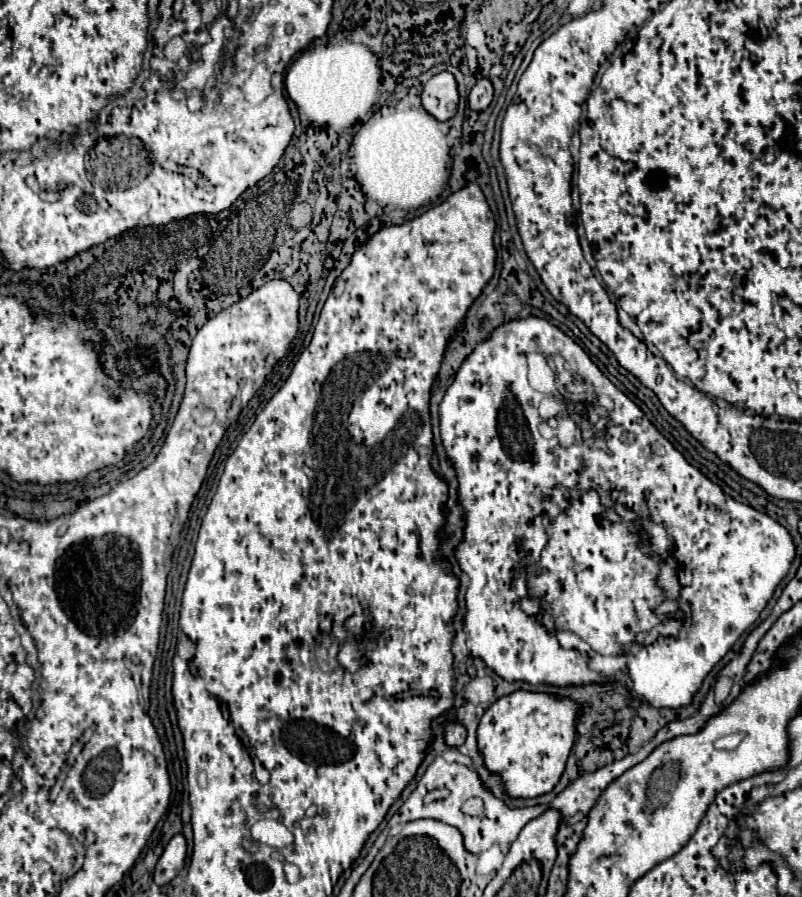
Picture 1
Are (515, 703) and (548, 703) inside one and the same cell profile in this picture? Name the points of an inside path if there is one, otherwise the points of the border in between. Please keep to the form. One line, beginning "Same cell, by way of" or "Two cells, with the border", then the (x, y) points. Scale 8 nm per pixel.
Same cell, by way of (525, 697)

